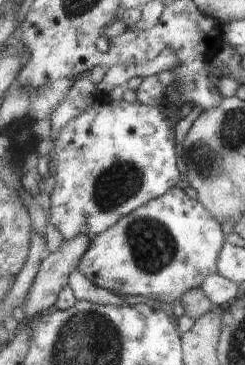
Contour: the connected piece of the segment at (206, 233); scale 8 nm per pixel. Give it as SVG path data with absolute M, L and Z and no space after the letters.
M176 186L164 196L120 219L115 227L95 237L84 253L79 269L97 285L124 298L128 295L149 298L153 298L153 295L165 295L182 299L192 289L201 288L205 280L218 271L220 255L226 244L221 225L201 200L192 199L181 186Z

